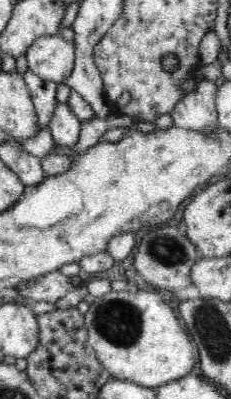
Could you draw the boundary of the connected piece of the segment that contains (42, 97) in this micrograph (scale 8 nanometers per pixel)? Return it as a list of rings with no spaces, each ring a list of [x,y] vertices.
[[[29,69],[25,71],[22,76],[29,88],[33,106],[35,106],[38,129],[45,129],[47,125],[50,125],[53,113],[56,109],[55,93],[58,84],[54,81],[37,77],[37,75]]]

